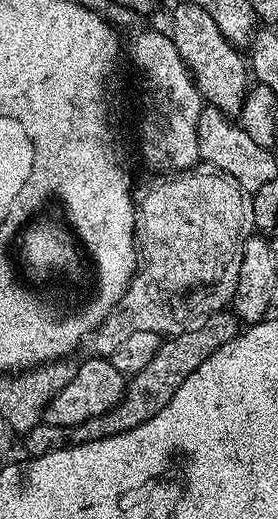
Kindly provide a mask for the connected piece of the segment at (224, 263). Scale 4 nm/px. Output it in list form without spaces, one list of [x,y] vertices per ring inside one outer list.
[[[214,169],[180,171],[163,177],[159,184],[138,204],[135,221],[139,272],[127,284],[123,299],[115,306],[104,323],[100,323],[95,343],[100,352],[110,353],[133,333],[157,333],[161,337],[180,335],[200,326],[206,319],[230,304],[241,273],[243,247],[255,231],[252,192],[247,191],[233,177]]]

